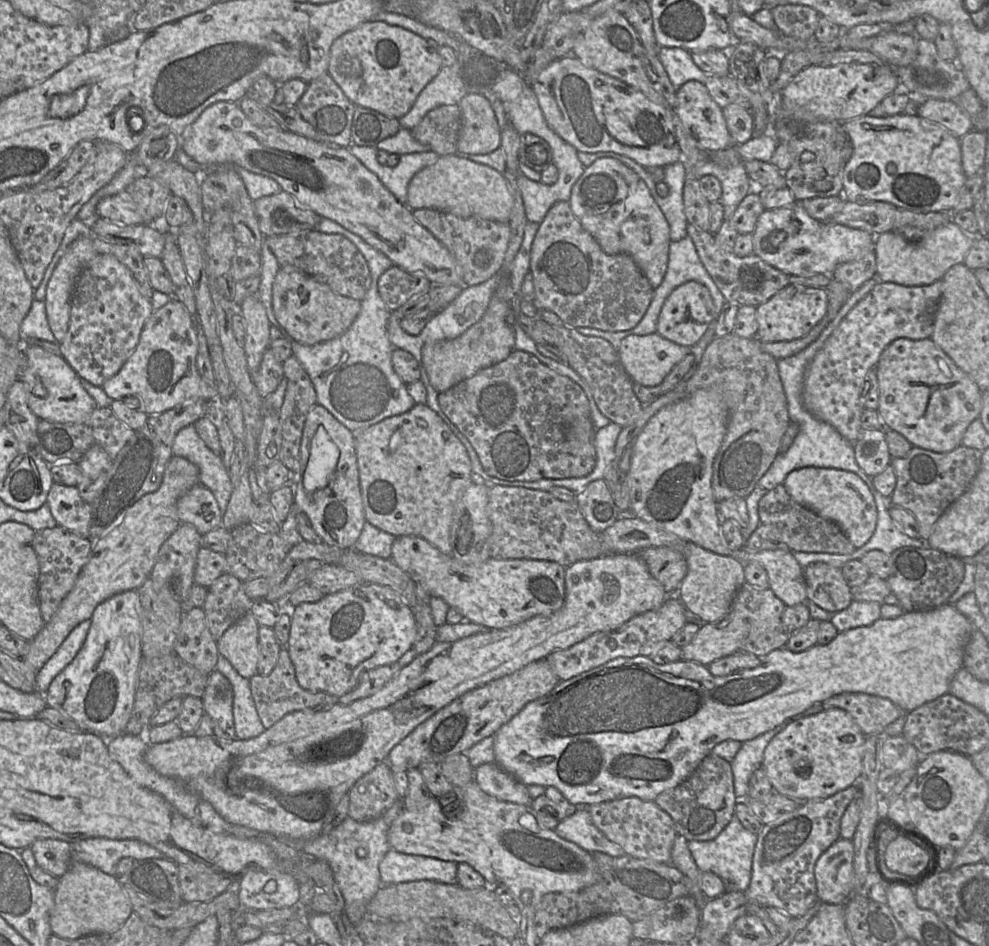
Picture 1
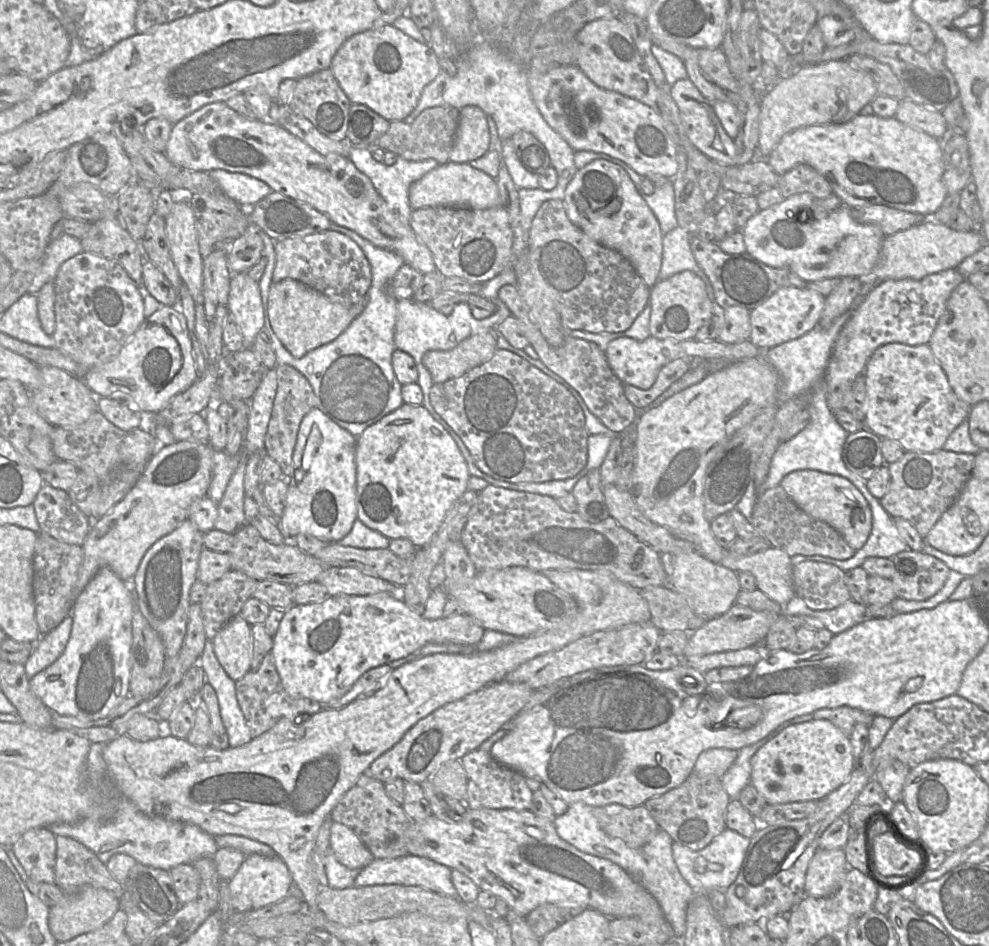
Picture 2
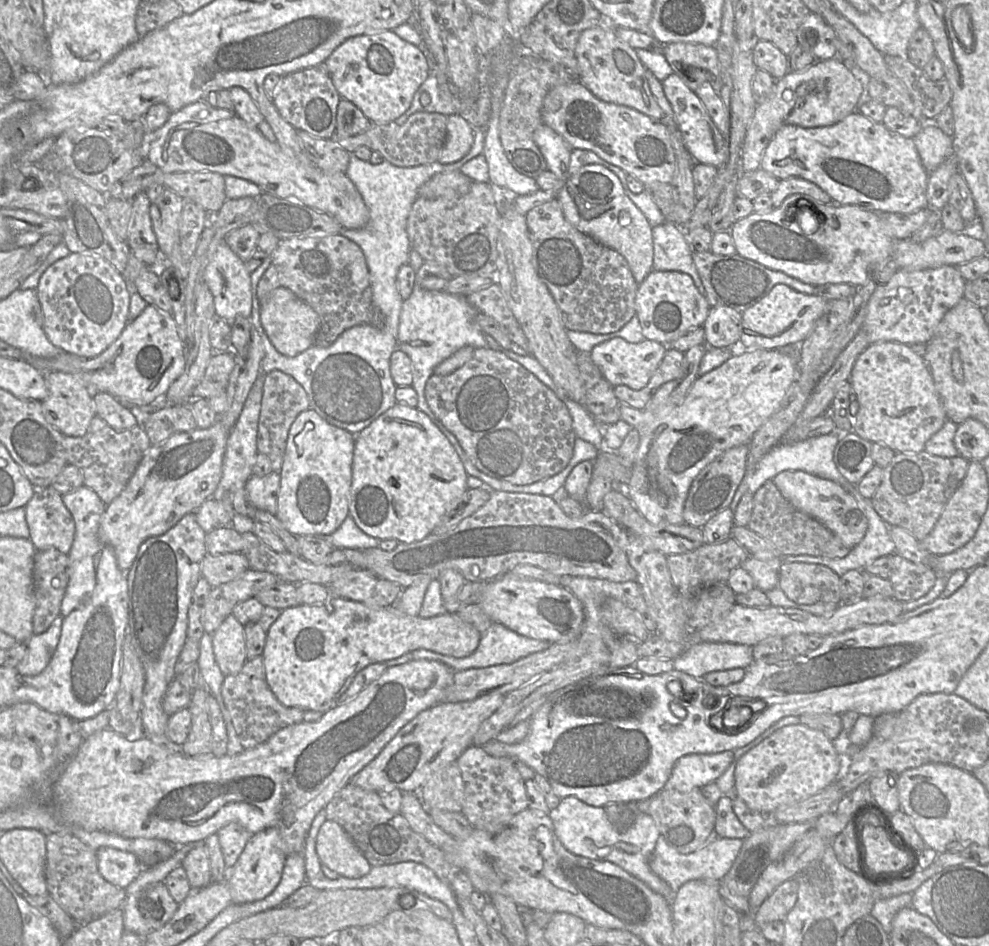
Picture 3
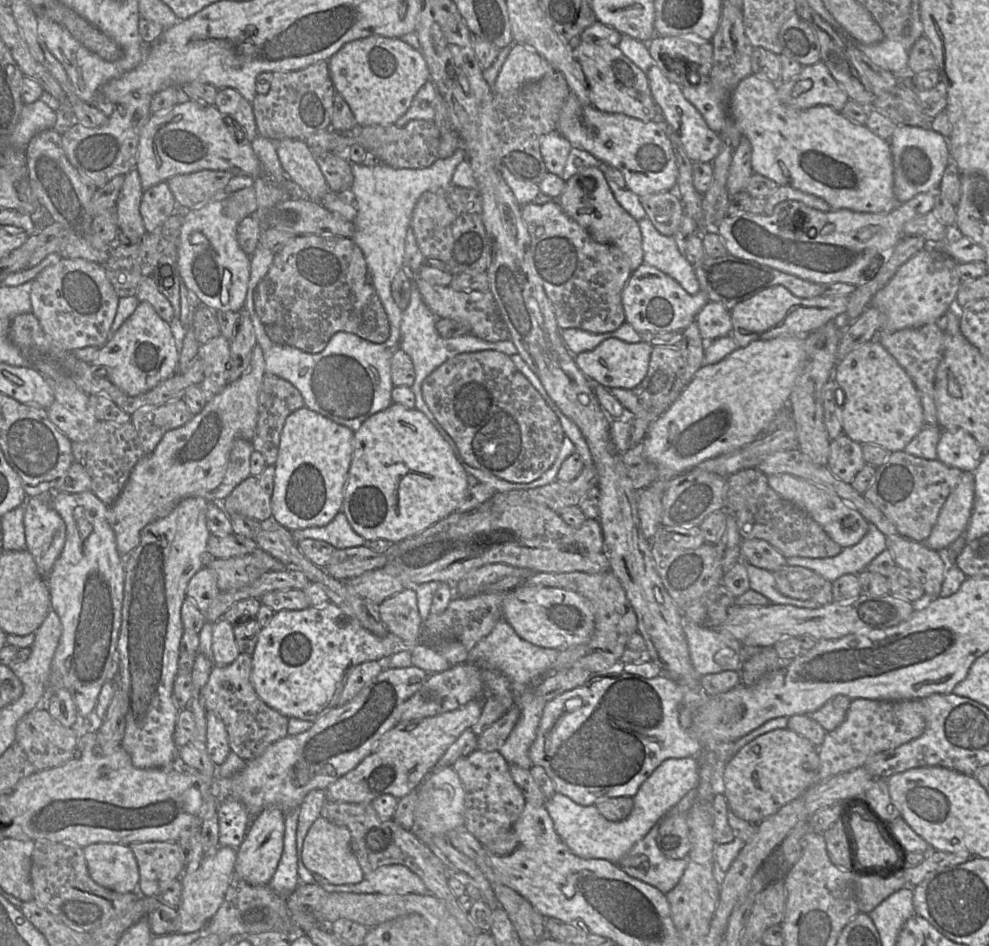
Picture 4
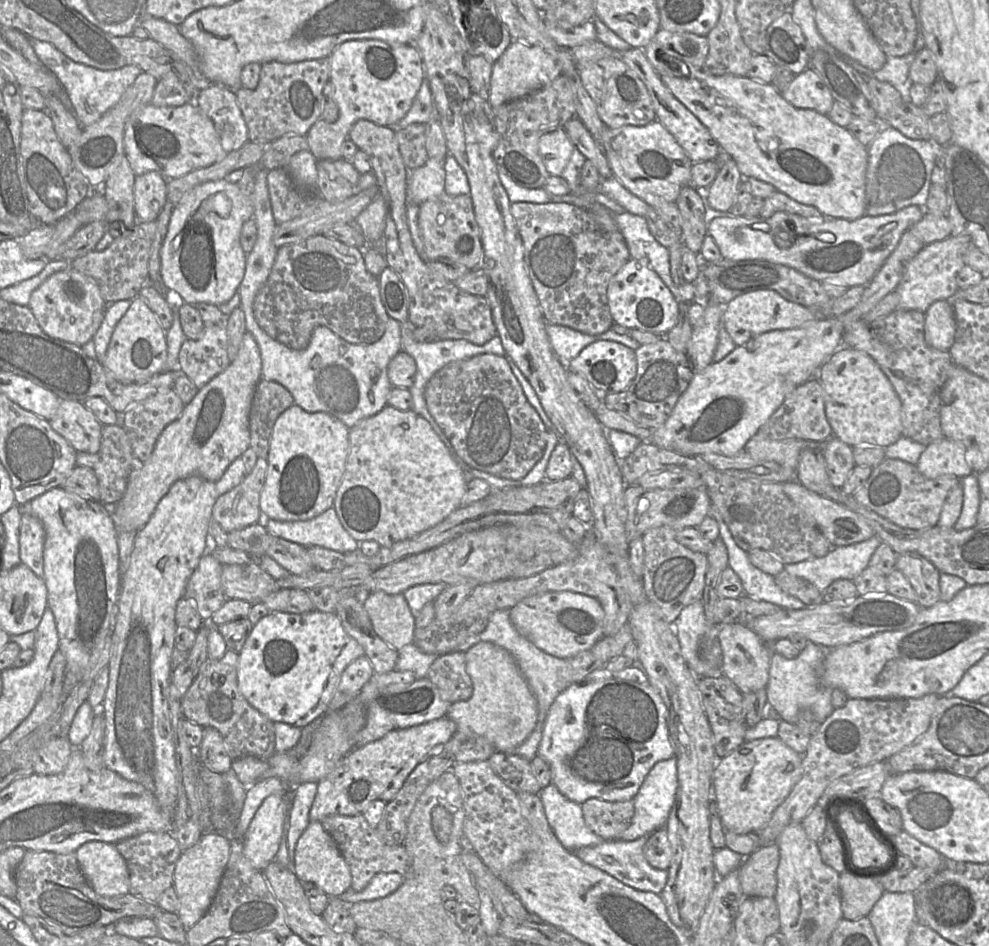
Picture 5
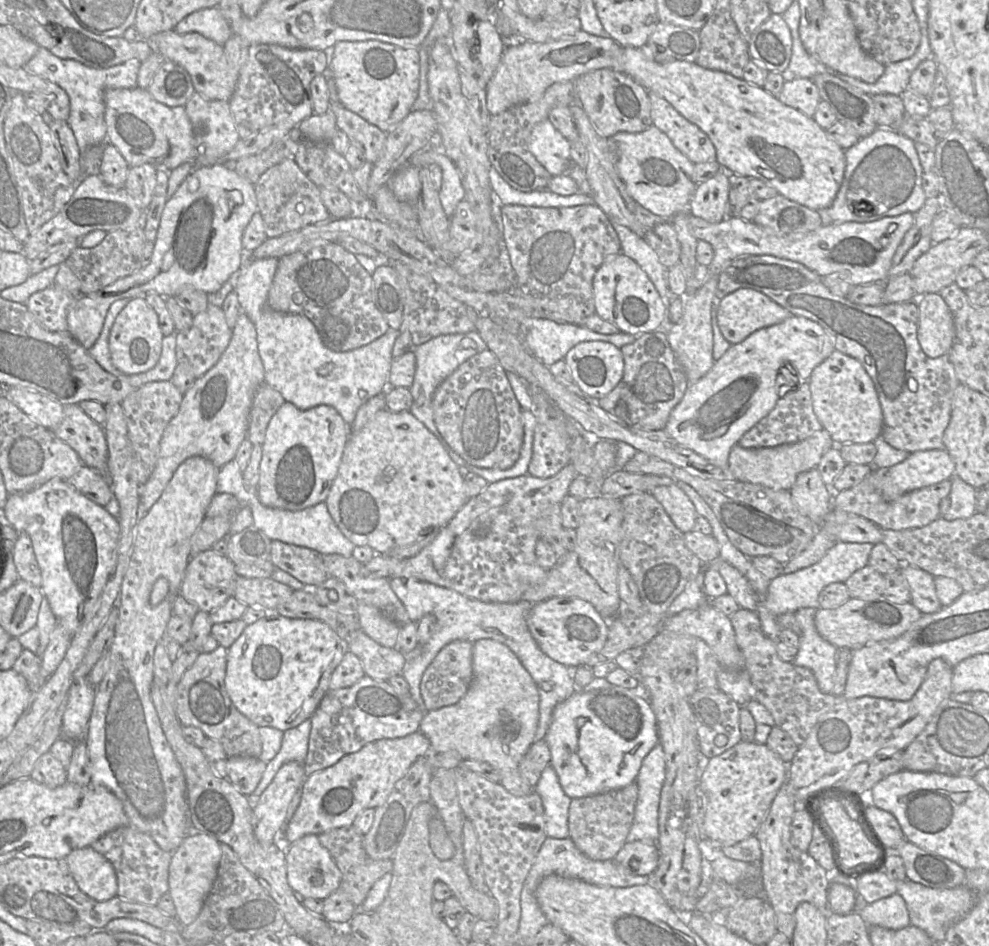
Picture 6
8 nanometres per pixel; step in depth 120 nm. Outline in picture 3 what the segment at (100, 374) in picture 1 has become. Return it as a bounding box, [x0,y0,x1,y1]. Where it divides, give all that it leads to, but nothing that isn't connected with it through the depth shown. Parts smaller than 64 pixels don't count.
[36,253,131,358]

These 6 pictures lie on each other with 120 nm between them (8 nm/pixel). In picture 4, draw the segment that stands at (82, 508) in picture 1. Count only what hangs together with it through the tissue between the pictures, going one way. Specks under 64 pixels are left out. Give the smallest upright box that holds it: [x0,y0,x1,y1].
[24,493,66,577]

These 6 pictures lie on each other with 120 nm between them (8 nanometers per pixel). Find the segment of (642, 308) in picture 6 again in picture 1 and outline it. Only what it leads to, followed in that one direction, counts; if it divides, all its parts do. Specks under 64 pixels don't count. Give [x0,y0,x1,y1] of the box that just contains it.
[656,281,717,347]

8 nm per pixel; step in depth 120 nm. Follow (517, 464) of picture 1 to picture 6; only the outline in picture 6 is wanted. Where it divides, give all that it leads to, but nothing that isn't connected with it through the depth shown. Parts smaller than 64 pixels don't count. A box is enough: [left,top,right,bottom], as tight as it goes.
[432,350,524,470]

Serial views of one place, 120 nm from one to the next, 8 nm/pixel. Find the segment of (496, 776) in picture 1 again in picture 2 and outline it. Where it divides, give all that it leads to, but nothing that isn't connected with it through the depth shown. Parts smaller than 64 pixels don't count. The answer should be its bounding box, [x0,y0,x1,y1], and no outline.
[460,748,533,810]

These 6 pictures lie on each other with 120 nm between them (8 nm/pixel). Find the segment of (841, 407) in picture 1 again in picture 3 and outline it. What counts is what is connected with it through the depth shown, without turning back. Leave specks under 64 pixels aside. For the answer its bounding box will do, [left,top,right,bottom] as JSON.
[861,265,965,347]

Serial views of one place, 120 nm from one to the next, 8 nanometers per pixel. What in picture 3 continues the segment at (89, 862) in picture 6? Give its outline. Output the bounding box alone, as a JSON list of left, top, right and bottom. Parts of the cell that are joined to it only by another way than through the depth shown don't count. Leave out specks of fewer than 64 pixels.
[96,847,144,890]

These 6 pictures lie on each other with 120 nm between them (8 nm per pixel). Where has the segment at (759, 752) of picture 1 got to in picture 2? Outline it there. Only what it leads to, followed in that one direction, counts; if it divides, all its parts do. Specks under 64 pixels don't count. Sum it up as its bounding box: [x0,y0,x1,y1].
[721,714,813,799]

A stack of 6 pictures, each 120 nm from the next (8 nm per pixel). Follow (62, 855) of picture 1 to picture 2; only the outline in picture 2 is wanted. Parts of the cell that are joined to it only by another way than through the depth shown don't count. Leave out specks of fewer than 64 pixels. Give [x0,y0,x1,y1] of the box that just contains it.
[11,828,56,883]

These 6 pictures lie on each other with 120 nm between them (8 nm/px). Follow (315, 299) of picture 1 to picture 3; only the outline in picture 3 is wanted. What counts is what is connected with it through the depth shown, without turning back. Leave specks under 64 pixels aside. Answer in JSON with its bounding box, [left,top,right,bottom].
[260,287,320,357]

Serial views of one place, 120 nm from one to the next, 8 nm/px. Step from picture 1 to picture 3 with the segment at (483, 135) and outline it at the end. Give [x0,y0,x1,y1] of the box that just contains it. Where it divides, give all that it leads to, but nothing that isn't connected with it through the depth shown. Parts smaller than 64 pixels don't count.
[438,114,474,164]

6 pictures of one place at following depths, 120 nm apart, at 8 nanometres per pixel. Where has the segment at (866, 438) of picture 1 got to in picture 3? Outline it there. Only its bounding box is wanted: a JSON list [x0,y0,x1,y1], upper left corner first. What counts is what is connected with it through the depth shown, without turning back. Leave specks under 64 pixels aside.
[834,432,874,486]

